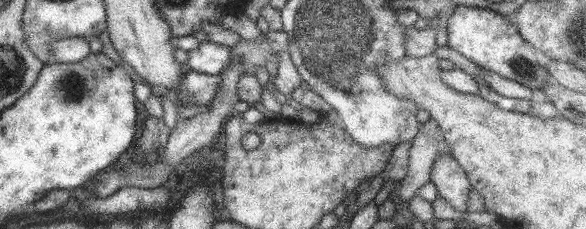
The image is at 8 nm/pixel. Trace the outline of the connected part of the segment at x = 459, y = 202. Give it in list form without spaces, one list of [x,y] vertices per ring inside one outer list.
[[[437,153],[429,171],[428,181],[455,210],[465,213],[470,184],[459,163],[445,153]]]

